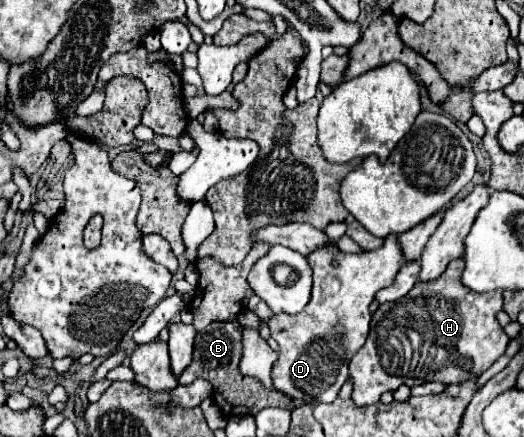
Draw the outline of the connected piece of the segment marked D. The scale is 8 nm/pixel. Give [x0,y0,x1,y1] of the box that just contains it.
[269,236,405,404]

